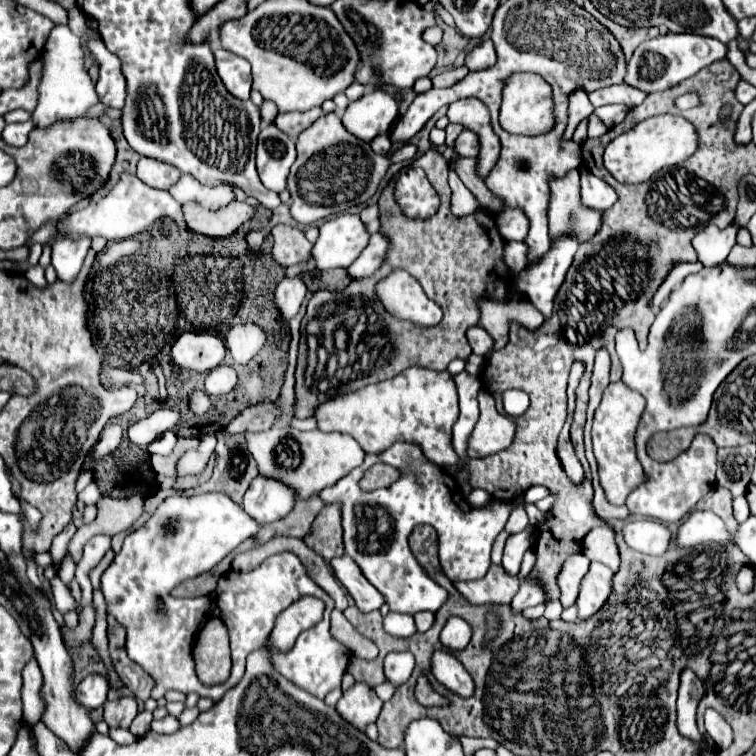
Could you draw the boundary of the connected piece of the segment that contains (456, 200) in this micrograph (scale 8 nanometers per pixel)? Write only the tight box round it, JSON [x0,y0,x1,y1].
[449,170,481,218]

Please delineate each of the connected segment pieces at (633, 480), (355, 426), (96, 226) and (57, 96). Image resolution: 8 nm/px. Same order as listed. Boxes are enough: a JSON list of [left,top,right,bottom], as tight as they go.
[[591,382,647,506],[313,366,459,466],[61,172,187,240],[31,24,99,128]]

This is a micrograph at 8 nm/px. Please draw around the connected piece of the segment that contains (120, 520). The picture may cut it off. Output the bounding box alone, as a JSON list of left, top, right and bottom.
[69,496,143,562]

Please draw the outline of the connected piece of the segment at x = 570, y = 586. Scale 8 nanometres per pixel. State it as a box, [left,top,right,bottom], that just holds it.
[559,554,591,608]

